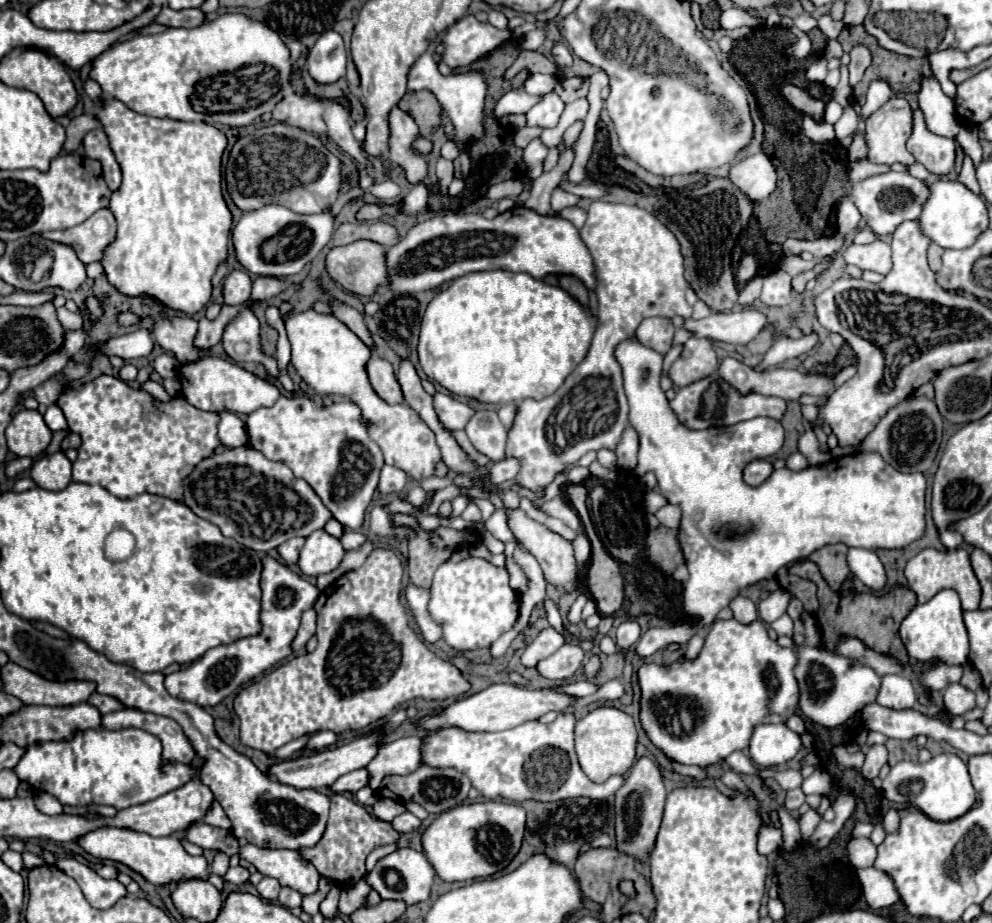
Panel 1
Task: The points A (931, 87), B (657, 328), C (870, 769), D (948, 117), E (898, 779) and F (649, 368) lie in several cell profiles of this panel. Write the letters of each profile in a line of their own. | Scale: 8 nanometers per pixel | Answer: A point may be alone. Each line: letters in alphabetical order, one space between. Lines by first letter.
A D
B
C
E
F

